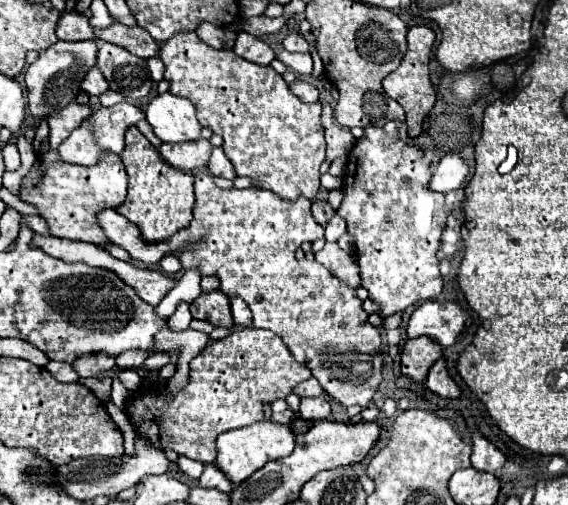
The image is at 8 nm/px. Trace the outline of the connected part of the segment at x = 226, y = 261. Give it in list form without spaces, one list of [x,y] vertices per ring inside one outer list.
[[[205,170],[195,174],[195,196],[197,200],[193,210],[193,222],[185,230],[177,232],[173,238],[157,244],[143,242],[137,226],[115,210],[103,208],[97,214],[97,220],[105,236],[113,244],[119,244],[133,258],[145,264],[159,262],[163,254],[177,254],[185,270],[199,264],[201,276],[219,276],[219,290],[227,296],[243,298],[253,312],[253,326],[271,330],[277,336],[281,336],[281,340],[287,344],[295,360],[313,372],[313,376],[319,380],[319,384],[329,396],[333,396],[345,406],[357,404],[361,408],[367,408],[381,382],[381,336],[379,330],[367,322],[367,312],[361,308],[361,300],[355,296],[353,288],[337,280],[316,260],[295,258],[295,248],[299,248],[303,242],[312,243],[317,238],[323,238],[323,226],[317,224],[311,216],[311,200],[297,198],[297,202],[289,202],[275,198],[275,194],[269,190],[257,188],[223,190],[215,186],[213,176]]]

